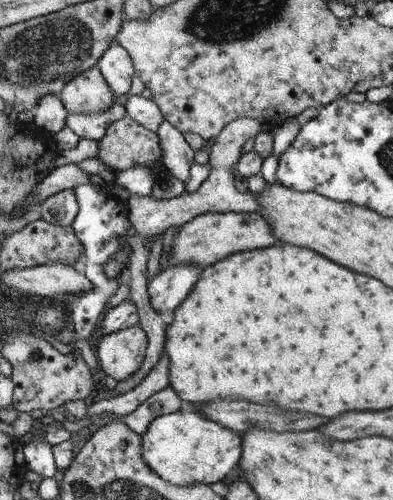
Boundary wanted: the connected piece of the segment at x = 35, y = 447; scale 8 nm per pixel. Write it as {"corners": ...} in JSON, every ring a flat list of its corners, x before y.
{"corners":[[34,436,30,442,24,444,23,456,27,469,43,476,43,478,54,478,58,474,58,468,52,454,52,446]]}

